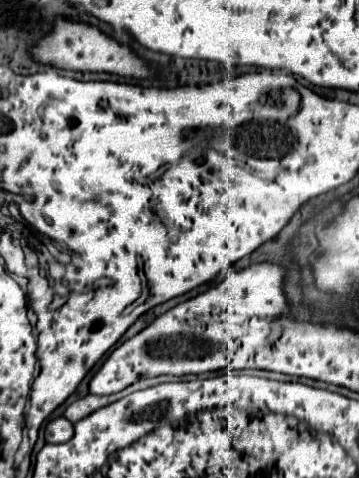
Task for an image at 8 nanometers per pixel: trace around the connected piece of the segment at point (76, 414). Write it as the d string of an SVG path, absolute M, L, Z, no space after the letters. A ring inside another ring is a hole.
M136 384L120 390L118 394L110 394L110 396L88 394L88 396L84 396L84 398L72 402L72 404L66 408L64 416L66 416L70 422L78 422L78 420L82 420L84 416L88 416L90 412L94 412L94 410L98 410L98 408L102 408L102 406L108 406L108 404L112 404L112 402L116 402L116 400L132 394L132 392L136 392Z

